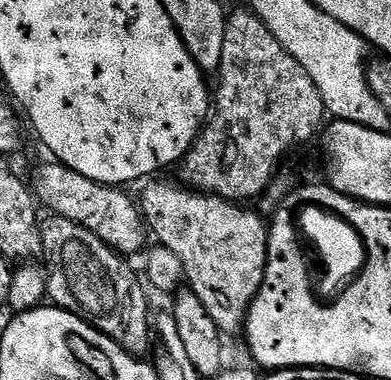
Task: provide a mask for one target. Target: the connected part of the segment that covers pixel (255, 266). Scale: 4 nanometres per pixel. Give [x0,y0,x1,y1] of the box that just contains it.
[140,183,269,334]

